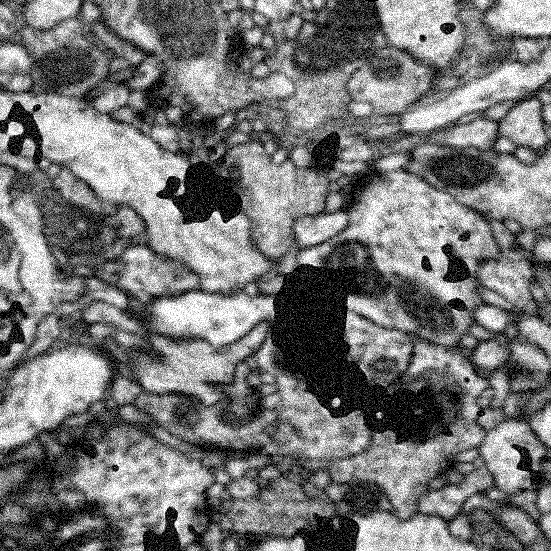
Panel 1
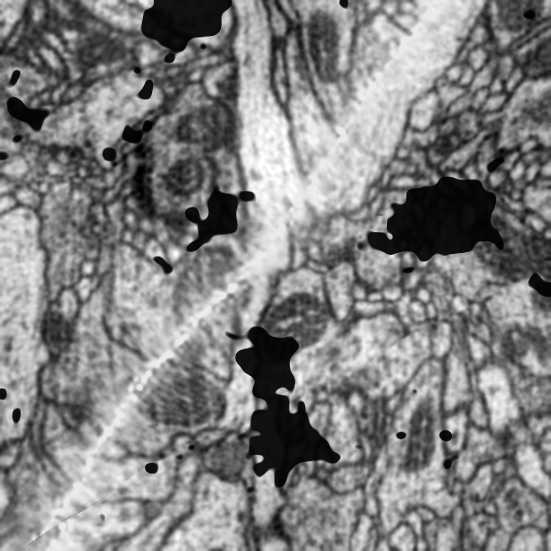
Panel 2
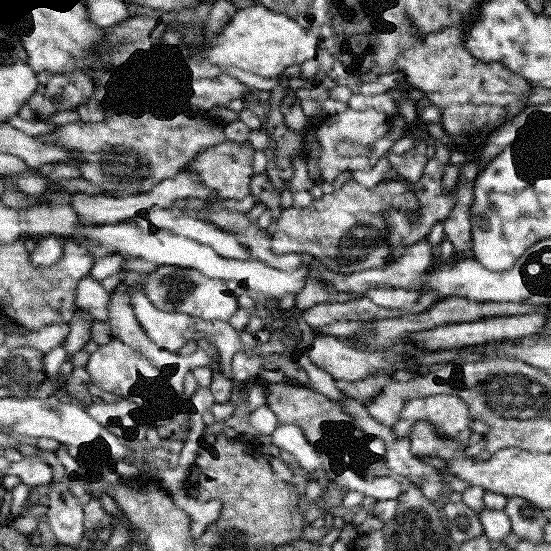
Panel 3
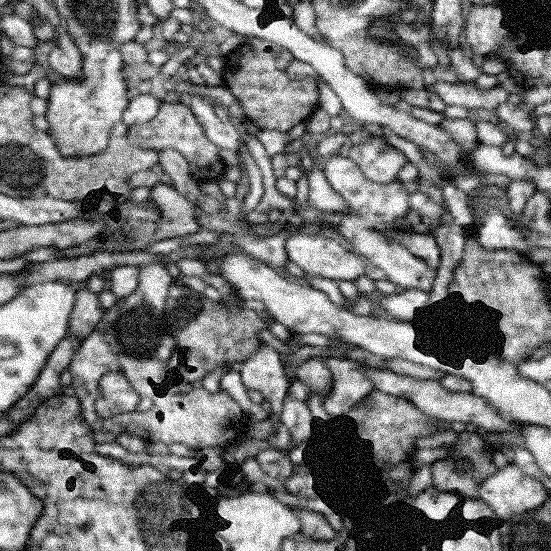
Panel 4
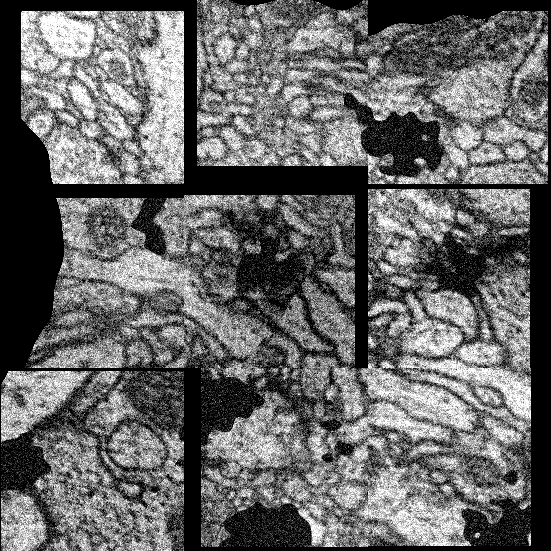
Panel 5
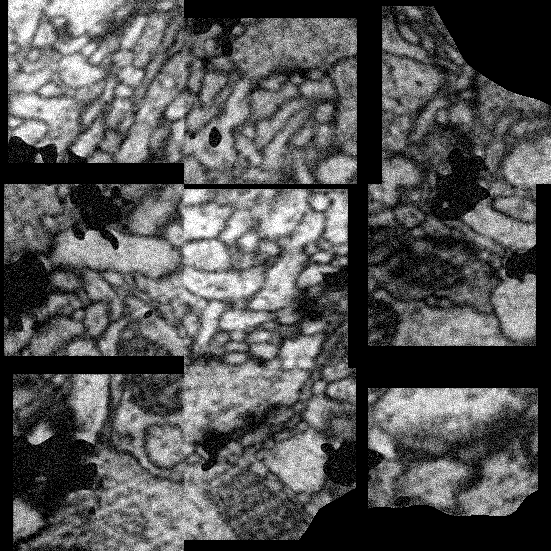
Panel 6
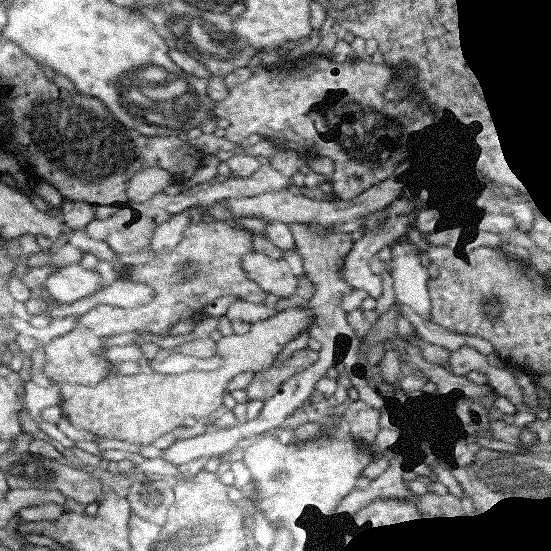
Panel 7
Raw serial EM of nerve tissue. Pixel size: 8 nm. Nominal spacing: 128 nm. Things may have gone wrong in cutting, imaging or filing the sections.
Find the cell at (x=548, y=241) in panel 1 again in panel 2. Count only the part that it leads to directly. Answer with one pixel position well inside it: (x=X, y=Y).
(x=358, y=543)

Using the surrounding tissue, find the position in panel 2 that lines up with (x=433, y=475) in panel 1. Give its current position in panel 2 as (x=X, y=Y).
(x=83, y=422)

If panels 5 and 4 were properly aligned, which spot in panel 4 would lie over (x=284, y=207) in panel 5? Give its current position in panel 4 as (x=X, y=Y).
(x=230, y=142)

